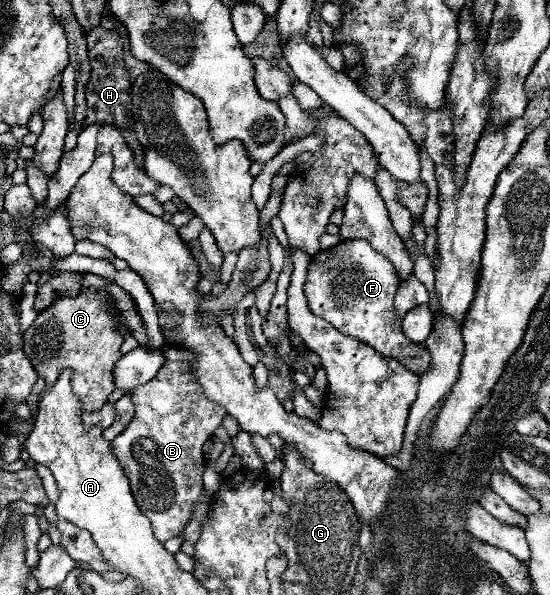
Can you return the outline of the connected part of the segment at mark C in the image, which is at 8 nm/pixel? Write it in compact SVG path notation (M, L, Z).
M84 289L78 297L60 297L48 309L38 313L34 325L24 333L24 353L38 371L38 375L46 381L46 389L50 389L62 369L72 369L72 391L78 395L82 403L82 411L96 411L106 401L108 395L116 389L114 387L114 365L122 357L120 345L124 341L124 333L118 331L112 311L108 309L110 295L104 289Z

